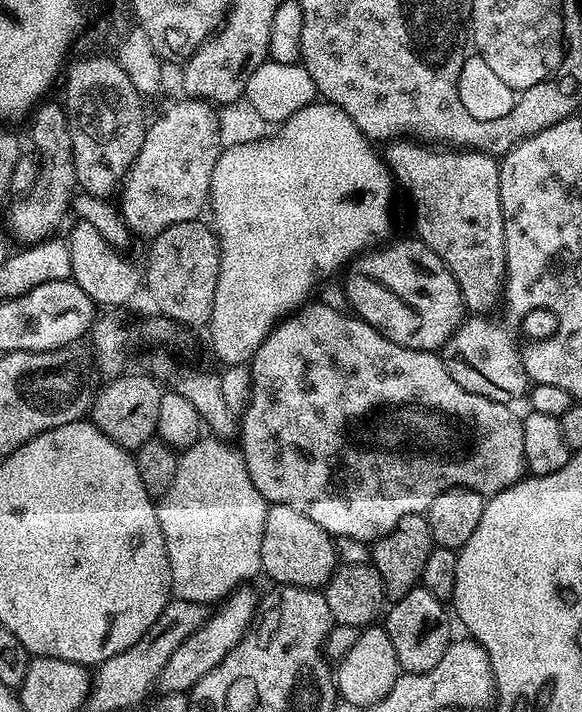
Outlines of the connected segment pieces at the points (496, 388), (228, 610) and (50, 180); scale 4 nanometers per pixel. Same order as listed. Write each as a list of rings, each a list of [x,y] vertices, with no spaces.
[[[473,315],[465,319],[452,337],[444,343],[443,348],[439,349],[438,355],[444,361],[446,370],[462,390],[470,390],[470,394],[478,394],[482,398],[490,398],[499,404],[511,405],[512,400],[516,400],[525,395],[526,388],[520,385],[522,381],[521,351],[512,345],[512,340],[508,337],[508,332],[504,328],[499,328],[496,324],[491,324],[491,319],[483,315]]]
[[[252,586],[237,587],[215,609],[217,612],[213,611],[205,624],[197,632],[190,634],[190,638],[182,641],[178,646],[178,650],[174,650],[174,654],[170,654],[170,662],[166,662],[163,672],[158,677],[158,688],[160,686],[159,691],[161,693],[181,692],[187,694],[191,692],[193,686],[202,678],[206,678],[206,674],[210,674],[210,670],[244,636],[244,631],[248,628],[252,615],[256,613],[258,603],[258,592],[248,587]]]
[[[41,103],[30,116],[32,140],[44,151],[38,156],[40,173],[34,186],[30,186],[16,201],[11,201],[12,209],[8,212],[9,230],[18,239],[25,240],[23,243],[28,246],[39,244],[41,240],[49,239],[55,233],[52,231],[63,222],[64,215],[69,215],[73,189],[77,187],[68,119],[59,103],[48,103]]]

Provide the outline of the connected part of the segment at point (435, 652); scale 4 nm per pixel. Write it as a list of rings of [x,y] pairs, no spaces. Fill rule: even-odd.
[[[423,586],[412,588],[410,594],[395,601],[387,609],[382,626],[390,634],[390,642],[394,642],[394,654],[398,654],[401,673],[422,674],[438,666],[442,654],[446,654],[454,639],[452,628],[448,625],[448,616],[450,620],[449,609]]]

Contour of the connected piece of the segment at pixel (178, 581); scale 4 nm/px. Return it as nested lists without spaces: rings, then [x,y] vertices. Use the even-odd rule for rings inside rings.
[[[199,438],[179,453],[174,486],[170,486],[165,496],[159,497],[156,513],[162,526],[162,538],[166,542],[173,597],[212,606],[223,601],[241,582],[261,575],[262,526],[266,526],[270,505],[254,486],[243,455],[228,445],[231,443],[218,438],[207,439]]]

